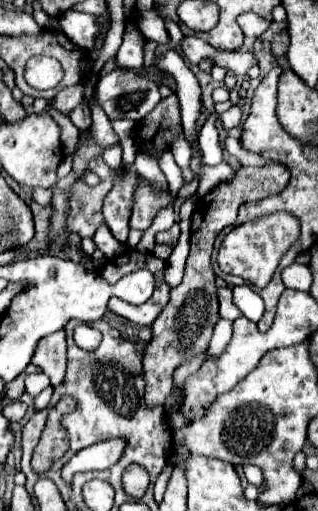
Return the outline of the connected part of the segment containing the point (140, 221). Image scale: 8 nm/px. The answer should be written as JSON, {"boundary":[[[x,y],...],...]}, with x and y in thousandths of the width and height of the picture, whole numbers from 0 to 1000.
{"boundary":[[[447,352],[447,360],[428,372],[428,391],[421,391],[421,407],[415,407],[415,423],[409,423],[409,446],[447,446],[465,450],[491,415],[535,399],[541,384],[535,376],[522,380],[484,380],[484,372],[472,368],[465,352]]]}

